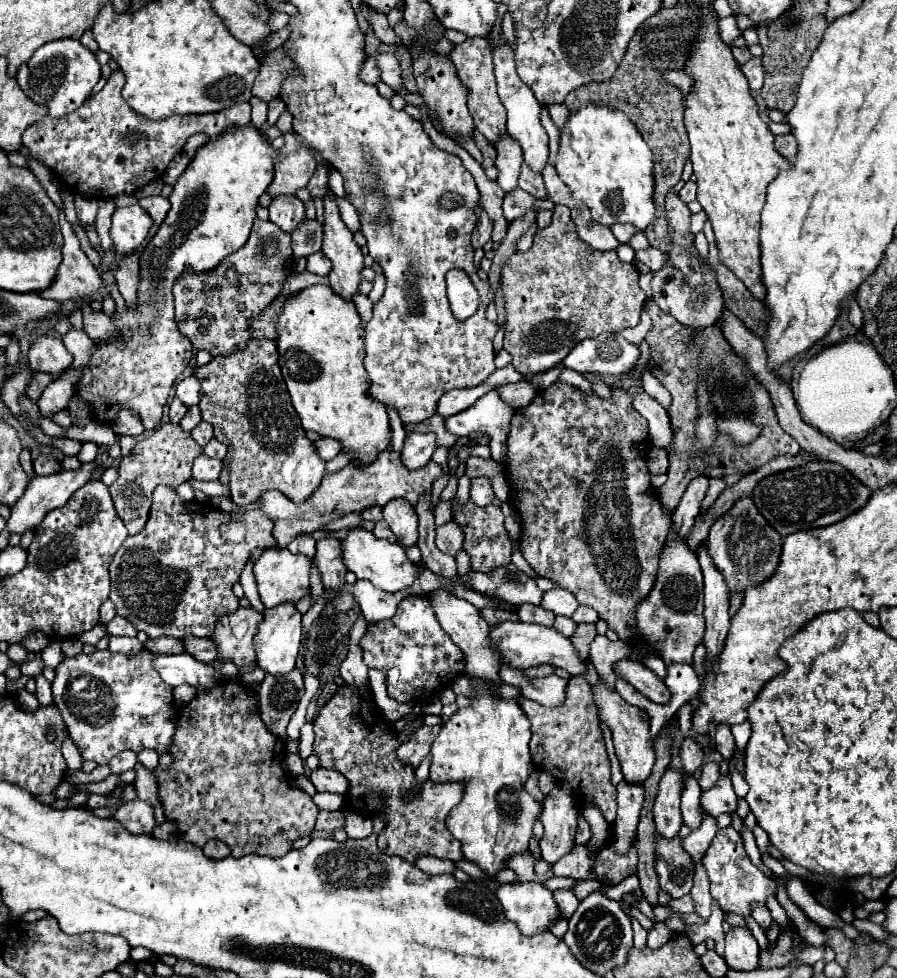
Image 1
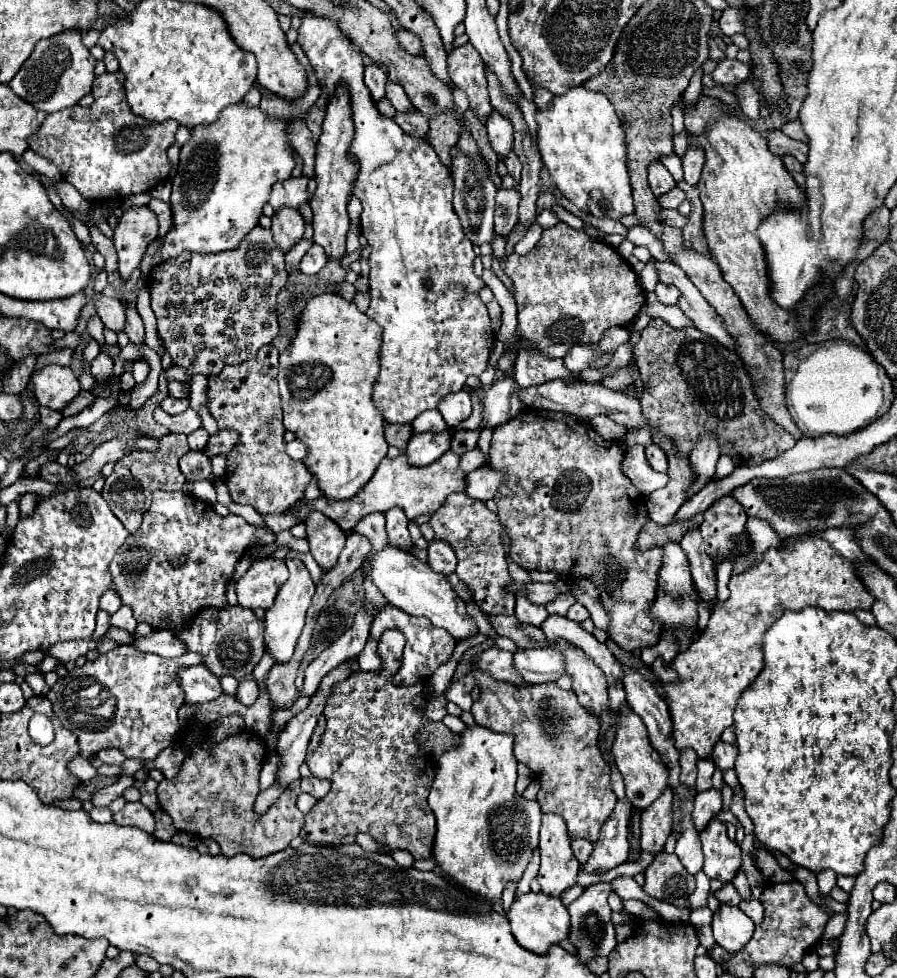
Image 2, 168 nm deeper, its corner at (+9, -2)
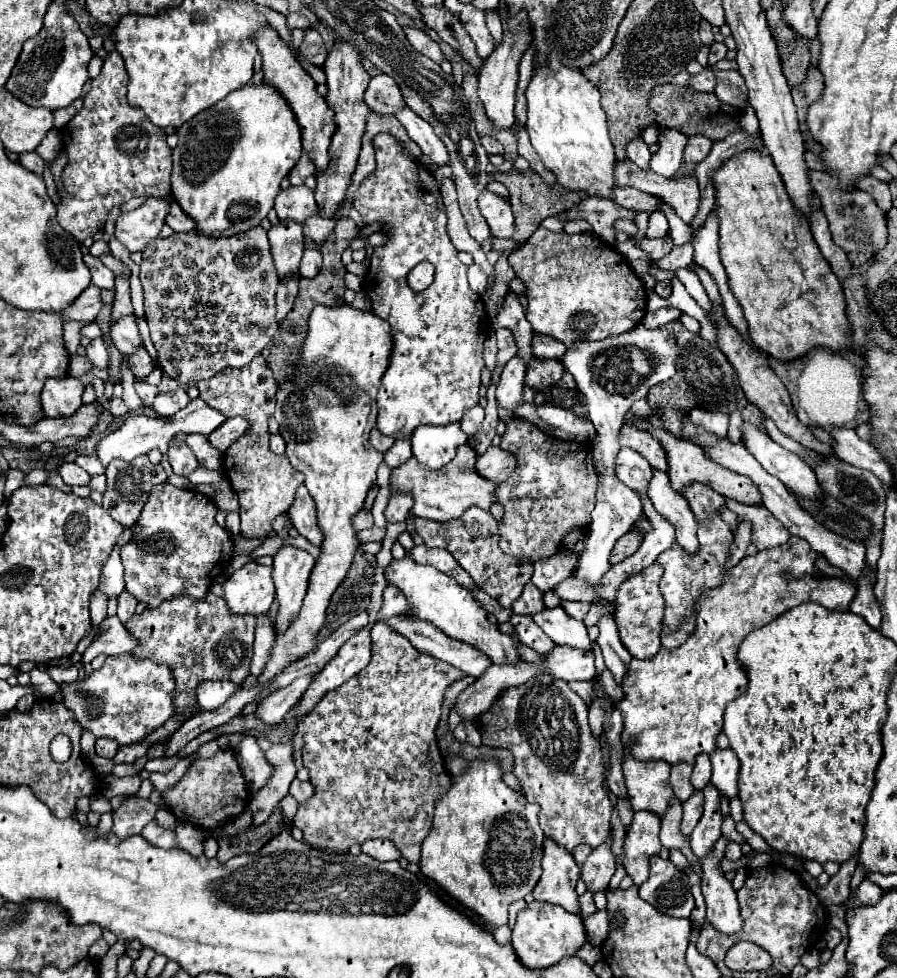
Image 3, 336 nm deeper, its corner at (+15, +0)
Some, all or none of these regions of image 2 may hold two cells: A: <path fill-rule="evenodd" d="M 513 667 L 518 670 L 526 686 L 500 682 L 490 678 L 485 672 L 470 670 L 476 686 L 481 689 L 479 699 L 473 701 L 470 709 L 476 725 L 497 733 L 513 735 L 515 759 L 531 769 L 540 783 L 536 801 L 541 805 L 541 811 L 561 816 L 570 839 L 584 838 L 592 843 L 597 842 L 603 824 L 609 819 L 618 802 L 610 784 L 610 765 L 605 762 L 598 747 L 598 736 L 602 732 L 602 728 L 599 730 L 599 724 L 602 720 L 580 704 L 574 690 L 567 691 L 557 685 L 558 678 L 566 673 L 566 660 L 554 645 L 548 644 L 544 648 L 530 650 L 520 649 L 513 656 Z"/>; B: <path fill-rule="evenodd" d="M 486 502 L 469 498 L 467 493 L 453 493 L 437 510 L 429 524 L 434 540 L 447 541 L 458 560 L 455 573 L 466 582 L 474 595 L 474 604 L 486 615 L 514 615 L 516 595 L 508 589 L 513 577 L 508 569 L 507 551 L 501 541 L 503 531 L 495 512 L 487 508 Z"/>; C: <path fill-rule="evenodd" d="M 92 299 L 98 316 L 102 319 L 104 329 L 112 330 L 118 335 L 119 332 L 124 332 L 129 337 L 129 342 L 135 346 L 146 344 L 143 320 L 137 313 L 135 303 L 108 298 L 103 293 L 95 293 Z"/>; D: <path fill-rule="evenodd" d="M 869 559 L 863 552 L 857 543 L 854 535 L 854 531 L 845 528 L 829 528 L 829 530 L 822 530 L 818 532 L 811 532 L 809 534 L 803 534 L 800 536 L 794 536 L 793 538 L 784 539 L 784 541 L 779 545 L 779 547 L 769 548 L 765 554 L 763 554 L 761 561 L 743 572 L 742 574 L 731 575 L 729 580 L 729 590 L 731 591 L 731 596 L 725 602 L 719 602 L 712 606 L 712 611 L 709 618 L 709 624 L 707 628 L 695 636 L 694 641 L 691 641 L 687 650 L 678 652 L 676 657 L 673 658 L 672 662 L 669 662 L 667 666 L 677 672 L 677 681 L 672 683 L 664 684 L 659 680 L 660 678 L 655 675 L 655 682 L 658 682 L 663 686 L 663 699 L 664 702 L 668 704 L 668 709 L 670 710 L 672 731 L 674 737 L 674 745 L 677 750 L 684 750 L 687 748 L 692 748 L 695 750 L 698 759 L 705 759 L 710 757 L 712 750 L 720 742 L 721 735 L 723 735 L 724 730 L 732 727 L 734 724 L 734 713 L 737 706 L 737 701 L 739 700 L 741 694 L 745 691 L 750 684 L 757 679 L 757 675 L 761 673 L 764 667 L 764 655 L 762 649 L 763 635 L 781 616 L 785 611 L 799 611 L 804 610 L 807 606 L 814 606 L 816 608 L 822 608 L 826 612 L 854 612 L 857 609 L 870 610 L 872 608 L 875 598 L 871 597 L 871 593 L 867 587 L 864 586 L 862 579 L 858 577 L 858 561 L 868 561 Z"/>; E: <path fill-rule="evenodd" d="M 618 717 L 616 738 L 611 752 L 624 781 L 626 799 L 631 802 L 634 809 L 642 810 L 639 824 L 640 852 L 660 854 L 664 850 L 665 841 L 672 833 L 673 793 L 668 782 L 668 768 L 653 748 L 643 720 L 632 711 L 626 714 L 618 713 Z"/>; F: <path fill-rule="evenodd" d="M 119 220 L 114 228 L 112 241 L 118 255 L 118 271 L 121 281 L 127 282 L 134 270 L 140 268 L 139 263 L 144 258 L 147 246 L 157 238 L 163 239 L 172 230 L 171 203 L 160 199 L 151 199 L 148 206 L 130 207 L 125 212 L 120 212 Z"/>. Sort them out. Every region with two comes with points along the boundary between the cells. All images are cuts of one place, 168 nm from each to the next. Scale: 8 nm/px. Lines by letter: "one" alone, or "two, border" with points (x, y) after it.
A: two, border (555, 682), (550, 681), (526, 685)
B: one
C: two, border (125, 302), (123, 305), (127, 321), (124, 331)
D: one
E: two, border (669, 787), (655, 799), (642, 810)
F: two, border (147, 207), (156, 217), (159, 237)

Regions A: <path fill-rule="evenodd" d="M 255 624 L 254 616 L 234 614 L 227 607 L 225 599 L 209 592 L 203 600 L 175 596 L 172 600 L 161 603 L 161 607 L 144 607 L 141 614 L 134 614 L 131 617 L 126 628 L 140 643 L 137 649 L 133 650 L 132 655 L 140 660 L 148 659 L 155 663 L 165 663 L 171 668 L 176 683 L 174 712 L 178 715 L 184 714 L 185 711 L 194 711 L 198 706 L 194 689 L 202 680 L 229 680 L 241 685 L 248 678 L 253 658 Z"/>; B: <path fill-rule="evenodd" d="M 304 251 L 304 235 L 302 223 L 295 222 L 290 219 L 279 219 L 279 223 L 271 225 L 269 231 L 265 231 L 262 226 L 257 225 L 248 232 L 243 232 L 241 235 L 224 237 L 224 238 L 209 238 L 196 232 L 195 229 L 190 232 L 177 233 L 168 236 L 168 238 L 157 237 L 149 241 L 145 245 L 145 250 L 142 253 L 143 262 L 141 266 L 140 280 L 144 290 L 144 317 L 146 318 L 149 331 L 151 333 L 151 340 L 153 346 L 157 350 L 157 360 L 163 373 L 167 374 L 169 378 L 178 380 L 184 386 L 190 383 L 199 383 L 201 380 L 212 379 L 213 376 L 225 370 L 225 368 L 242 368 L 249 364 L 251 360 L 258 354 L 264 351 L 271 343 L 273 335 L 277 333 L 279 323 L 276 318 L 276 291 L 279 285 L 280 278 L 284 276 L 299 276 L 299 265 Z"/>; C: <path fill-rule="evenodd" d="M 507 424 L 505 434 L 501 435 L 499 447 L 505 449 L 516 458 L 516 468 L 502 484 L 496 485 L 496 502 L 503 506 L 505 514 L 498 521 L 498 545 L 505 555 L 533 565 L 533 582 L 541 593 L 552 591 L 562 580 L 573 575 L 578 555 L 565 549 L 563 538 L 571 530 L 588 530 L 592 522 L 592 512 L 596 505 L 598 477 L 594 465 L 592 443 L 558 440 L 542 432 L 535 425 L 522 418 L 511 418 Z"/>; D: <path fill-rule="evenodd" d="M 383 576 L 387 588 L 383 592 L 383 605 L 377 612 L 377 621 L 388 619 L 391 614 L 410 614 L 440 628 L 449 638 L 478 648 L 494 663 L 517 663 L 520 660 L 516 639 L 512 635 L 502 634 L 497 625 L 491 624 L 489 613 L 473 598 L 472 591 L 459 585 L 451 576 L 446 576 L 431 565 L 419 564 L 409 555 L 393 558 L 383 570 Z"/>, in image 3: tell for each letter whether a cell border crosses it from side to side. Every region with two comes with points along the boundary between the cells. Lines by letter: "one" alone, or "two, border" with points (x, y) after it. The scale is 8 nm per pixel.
A: one
B: two, border (267, 231), (270, 254), (276, 273), (280, 277)
C: two, border (564, 549), (548, 558), (539, 559), (533, 565)
D: two, border (387, 587), (393, 586), (401, 592), (407, 604), (408, 613)

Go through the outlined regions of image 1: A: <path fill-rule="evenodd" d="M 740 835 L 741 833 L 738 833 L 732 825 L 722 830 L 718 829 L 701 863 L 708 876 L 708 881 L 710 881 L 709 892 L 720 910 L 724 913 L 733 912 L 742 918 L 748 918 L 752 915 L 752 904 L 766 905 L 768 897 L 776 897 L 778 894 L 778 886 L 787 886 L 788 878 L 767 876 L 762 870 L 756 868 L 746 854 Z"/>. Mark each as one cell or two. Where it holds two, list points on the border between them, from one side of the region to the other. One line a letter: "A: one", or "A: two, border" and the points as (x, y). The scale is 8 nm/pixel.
A: one

